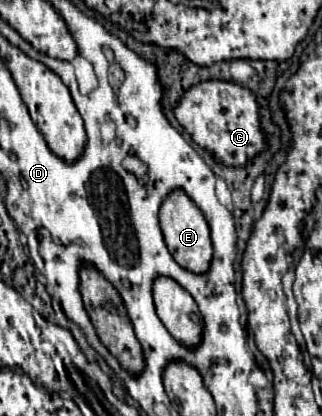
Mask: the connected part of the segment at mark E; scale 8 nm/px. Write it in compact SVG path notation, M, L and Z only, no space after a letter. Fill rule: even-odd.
M173 192L165 198L161 210L159 210L159 222L161 230L165 236L165 244L175 258L175 262L195 274L203 274L209 270L211 258L213 258L213 248L211 248L211 238L209 238L209 224L203 216L203 212L193 204L193 200L185 192Z

